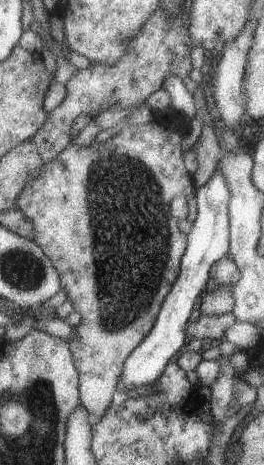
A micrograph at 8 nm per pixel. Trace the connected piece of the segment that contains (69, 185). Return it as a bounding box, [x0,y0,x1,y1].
[17,108,197,418]

